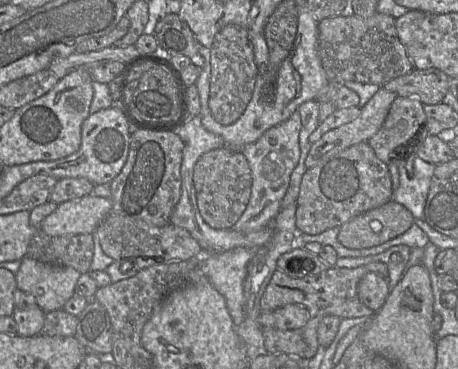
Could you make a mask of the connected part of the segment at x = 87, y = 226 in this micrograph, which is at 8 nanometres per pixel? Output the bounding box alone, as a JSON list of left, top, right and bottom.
[39,194,112,236]

